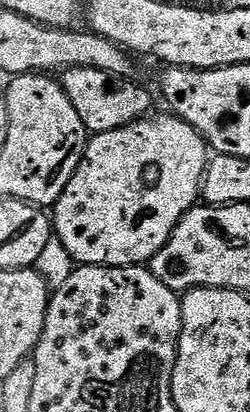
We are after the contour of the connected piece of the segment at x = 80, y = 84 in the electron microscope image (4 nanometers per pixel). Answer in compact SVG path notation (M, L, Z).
M70 68L59 75L58 81L66 96L70 96L74 112L82 116L82 124L89 135L114 132L118 128L129 126L153 109L147 88L132 82L131 77L119 78L110 72L98 72L98 68Z

